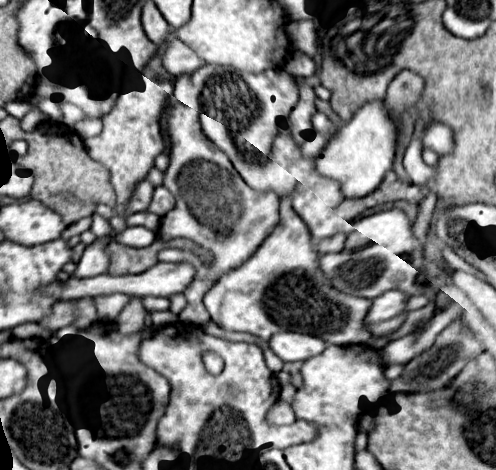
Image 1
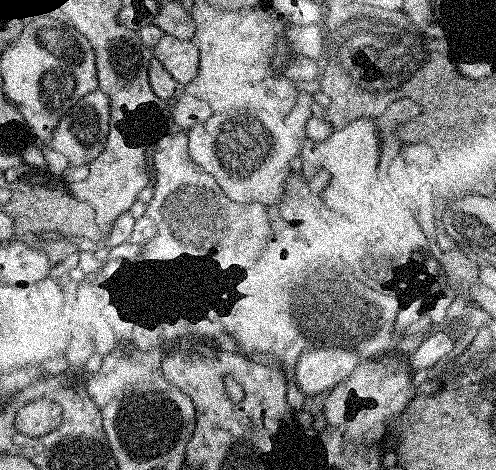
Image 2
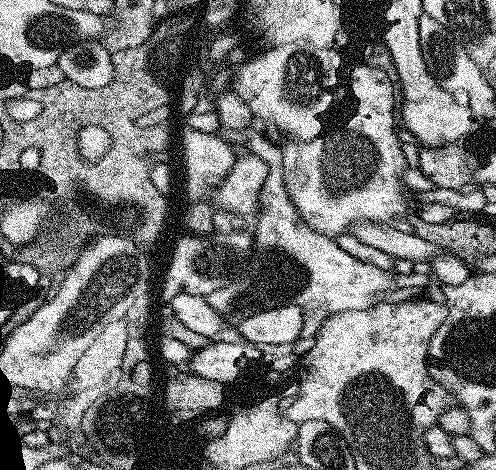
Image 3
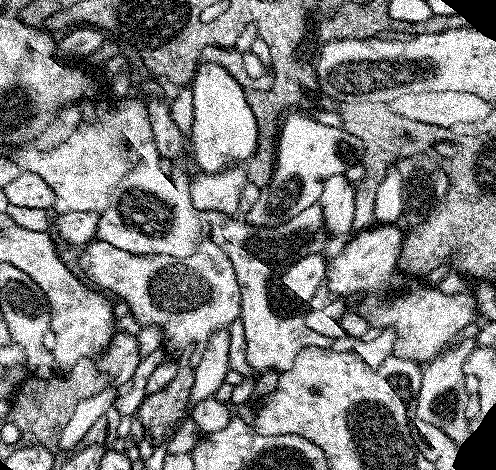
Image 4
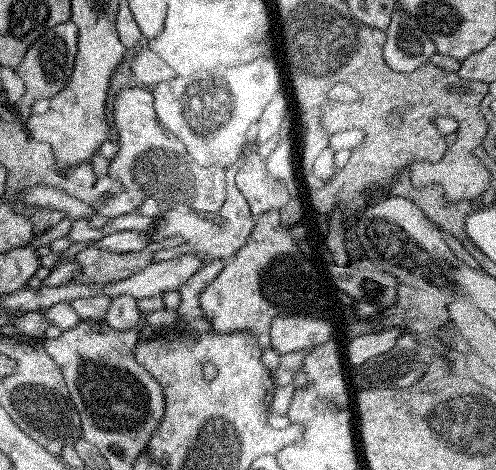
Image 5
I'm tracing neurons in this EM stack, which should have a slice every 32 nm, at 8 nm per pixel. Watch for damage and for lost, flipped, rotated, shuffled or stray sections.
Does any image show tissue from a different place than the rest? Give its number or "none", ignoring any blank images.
none

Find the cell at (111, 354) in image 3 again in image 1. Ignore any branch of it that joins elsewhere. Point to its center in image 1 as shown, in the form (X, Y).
(494, 307)

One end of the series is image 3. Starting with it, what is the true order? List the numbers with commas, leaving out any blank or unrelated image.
3, 4, 5, 2, 1

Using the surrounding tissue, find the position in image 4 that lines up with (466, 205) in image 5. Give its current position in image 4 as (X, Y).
(381, 0)

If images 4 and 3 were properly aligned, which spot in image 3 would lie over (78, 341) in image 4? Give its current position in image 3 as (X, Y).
(449, 125)

